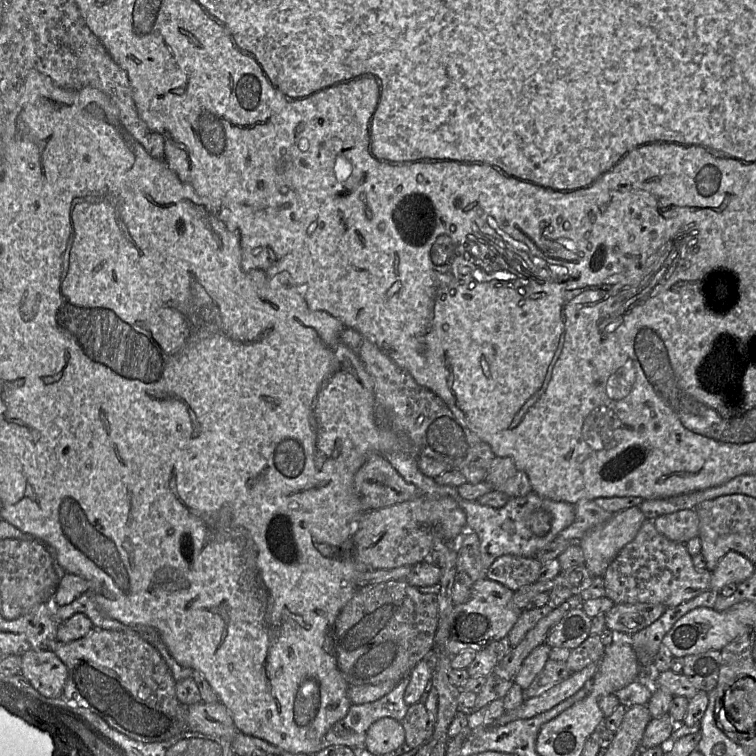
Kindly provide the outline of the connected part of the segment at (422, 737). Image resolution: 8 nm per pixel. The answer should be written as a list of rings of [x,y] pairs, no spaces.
[[[421,702],[410,705],[400,723],[405,732],[404,743],[411,749],[428,742],[434,731],[432,716]]]

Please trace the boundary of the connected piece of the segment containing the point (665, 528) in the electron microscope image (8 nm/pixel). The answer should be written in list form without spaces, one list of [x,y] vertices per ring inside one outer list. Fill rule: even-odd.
[[[693,509],[661,515],[652,521],[657,531],[672,541],[685,544],[699,534],[699,517]]]

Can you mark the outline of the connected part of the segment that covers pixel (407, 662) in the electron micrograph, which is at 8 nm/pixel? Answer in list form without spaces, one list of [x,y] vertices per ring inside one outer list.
[[[389,580],[357,588],[341,609],[333,629],[337,666],[350,686],[377,685],[409,677],[413,667],[432,649],[438,627],[438,595],[422,593],[406,580]]]

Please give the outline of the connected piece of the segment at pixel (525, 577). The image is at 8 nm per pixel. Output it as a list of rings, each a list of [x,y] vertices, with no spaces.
[[[503,555],[495,559],[487,569],[490,580],[517,591],[538,580],[542,562],[535,557]]]

